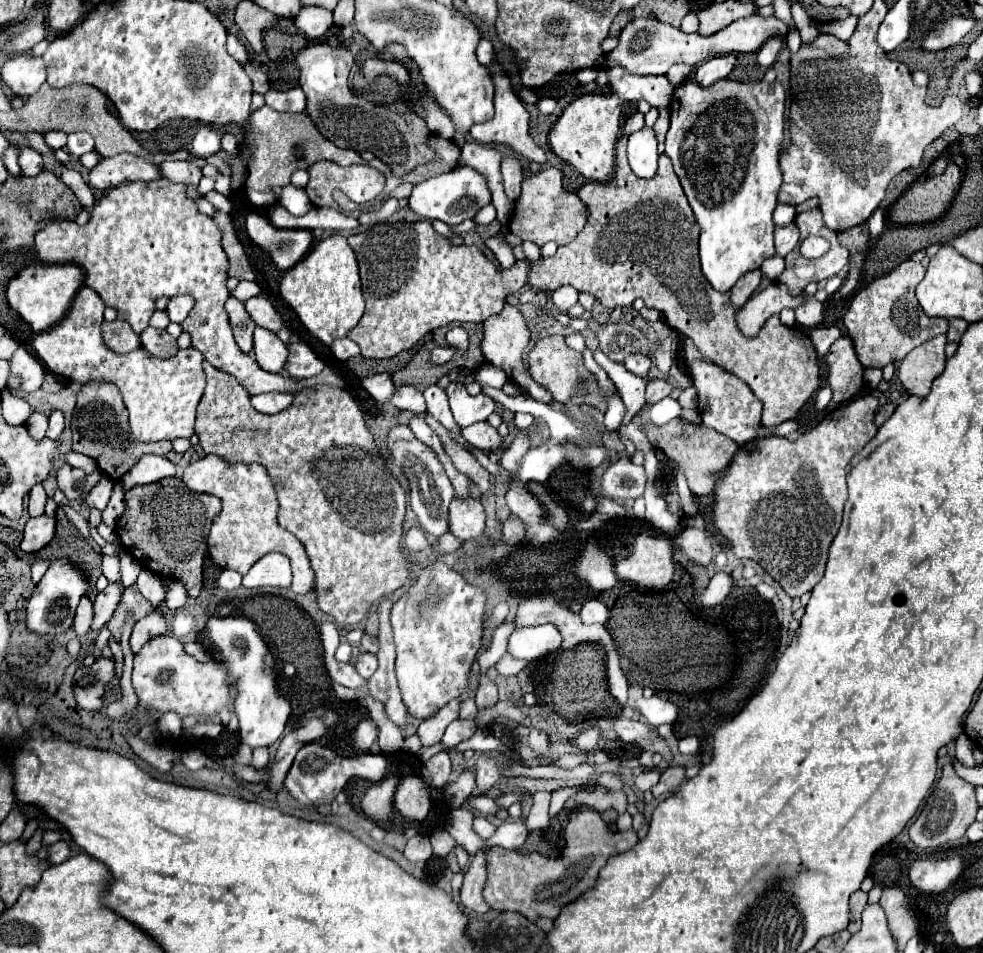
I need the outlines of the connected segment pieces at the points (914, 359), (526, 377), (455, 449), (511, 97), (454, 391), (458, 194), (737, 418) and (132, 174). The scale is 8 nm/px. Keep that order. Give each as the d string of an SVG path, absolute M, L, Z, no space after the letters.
M936 336L926 344L914 348L902 360L898 376L904 388L912 396L920 396L920 398L928 396L932 380L944 372L944 364L946 364L944 346L946 346L946 336Z
M506 304L500 314L492 316L492 318L488 318L488 320L484 322L484 338L482 338L480 348L482 348L484 358L486 358L492 366L502 368L502 370L506 372L506 376L522 388L524 394L532 396L532 398L538 400L538 402L546 402L546 404L548 404L548 402L552 402L552 396L550 396L540 384L536 384L536 382L532 380L532 376L526 372L526 368L524 368L524 364L522 364L522 352L524 352L524 346L528 344L528 340L530 340L530 332L528 332L528 328L526 328L526 322L524 322L522 314L518 312L518 308L512 308L510 304Z
M428 414L428 416L426 416L426 422L428 422L428 426L444 440L444 450L446 450L446 454L452 458L454 466L456 466L462 474L466 474L470 480L474 480L474 484L478 486L480 494L486 494L488 488L490 488L490 472L474 458L472 452L468 452L462 444L458 444L456 438L454 438L454 434L452 434L450 430L446 430L438 420L434 420L434 418Z
M502 70L502 72L492 72L492 82L494 82L494 108L496 108L496 114L492 120L488 122L482 122L482 124L476 124L470 128L470 136L480 142L480 144L506 144L512 148L514 154L530 160L530 162L538 162L538 164L544 164L546 162L546 152L542 148L538 148L534 144L534 140L530 138L528 134L528 120L530 120L530 114L524 106L524 102L518 98L518 94L514 92L512 88L512 82L510 82L510 76Z
M450 382L446 386L446 394L448 394L448 402L450 402L450 410L454 414L454 420L462 428L488 420L488 416L496 408L496 402L490 396L486 396L482 392L478 396L470 396L466 392L466 386L456 384L456 382Z
M460 166L452 172L432 176L420 184L414 184L412 194L408 196L408 208L426 220L442 220L450 226L456 226L468 218L474 218L480 208L490 204L490 198L492 194L488 192L484 176L480 176L480 172L476 172L474 168Z
M696 360L690 370L694 378L694 388L698 390L698 410L702 412L702 422L726 434L736 444L746 444L748 440L756 438L756 428L762 426L762 402L754 396L750 386L736 378L732 372L704 360Z
M118 154L112 158L104 158L96 168L88 174L88 184L96 190L108 190L124 182L134 180L156 180L160 176L160 166L154 162L148 162L136 154Z

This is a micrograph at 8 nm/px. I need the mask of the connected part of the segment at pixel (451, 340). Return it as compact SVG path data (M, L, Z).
M452 328L446 334L446 340L448 340L448 346L452 346L456 350L466 350L468 348L468 334L462 328Z

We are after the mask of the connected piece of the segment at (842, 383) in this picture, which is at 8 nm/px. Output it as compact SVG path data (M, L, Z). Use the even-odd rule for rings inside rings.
M842 336L832 344L832 348L826 354L826 364L830 368L828 384L834 392L828 408L834 410L862 388L864 380L860 374L864 374L864 366L856 358L852 340L848 336Z

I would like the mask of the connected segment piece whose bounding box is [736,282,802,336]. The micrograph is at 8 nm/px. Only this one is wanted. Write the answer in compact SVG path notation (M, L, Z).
M772 282L736 312L736 324L744 336L756 336L770 316L780 314L784 308L800 306L800 302L800 296L790 296L784 284Z

